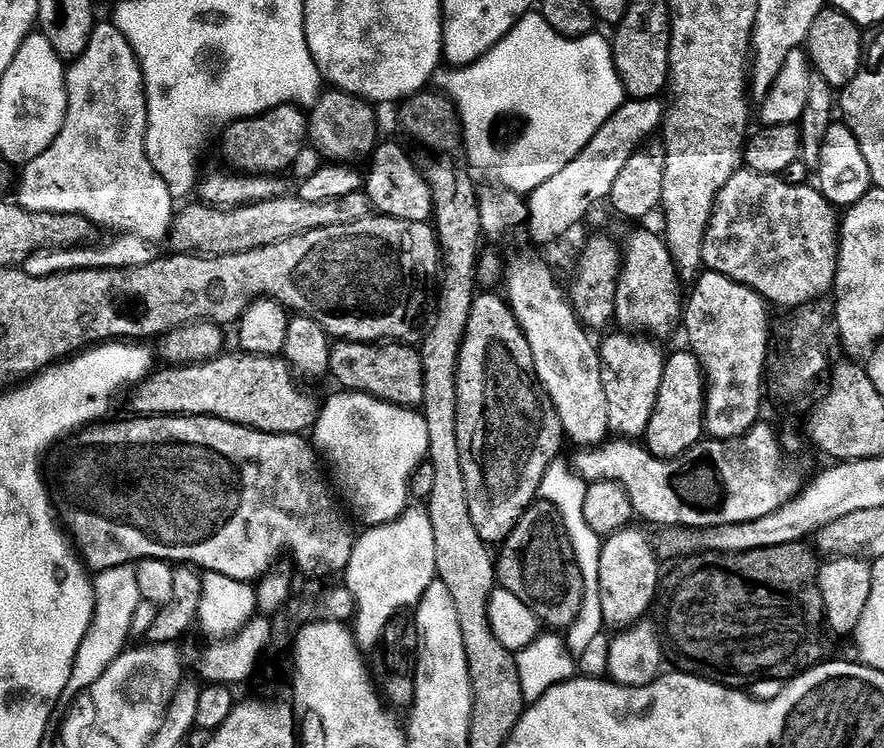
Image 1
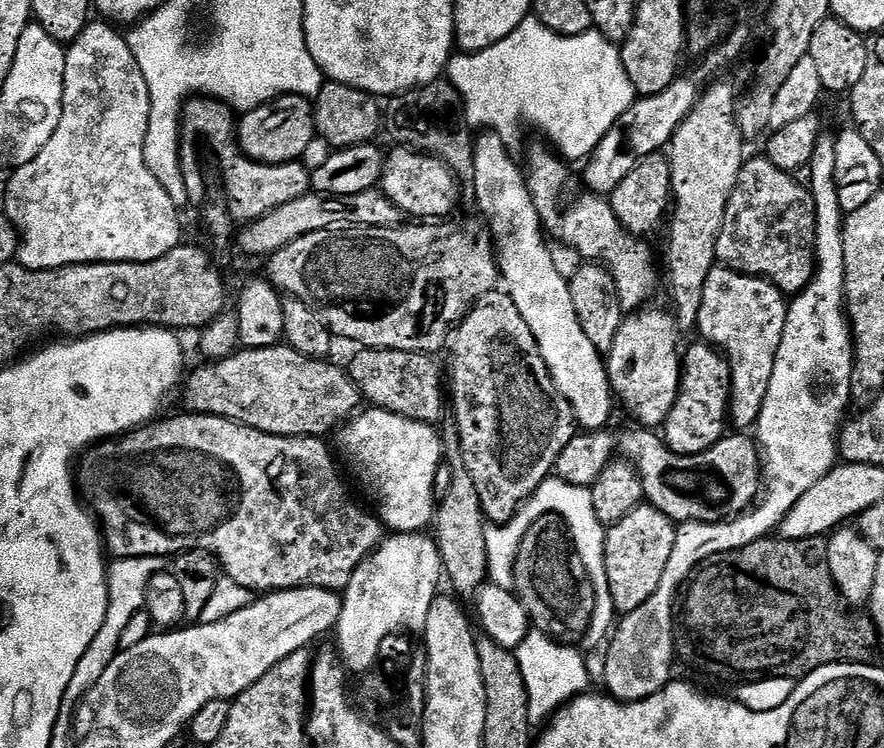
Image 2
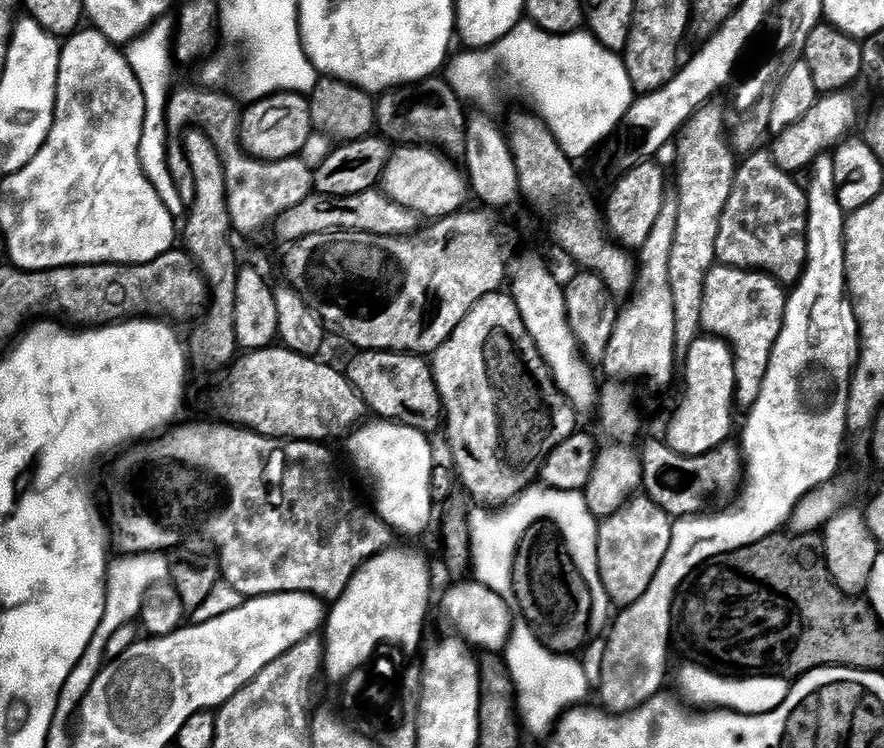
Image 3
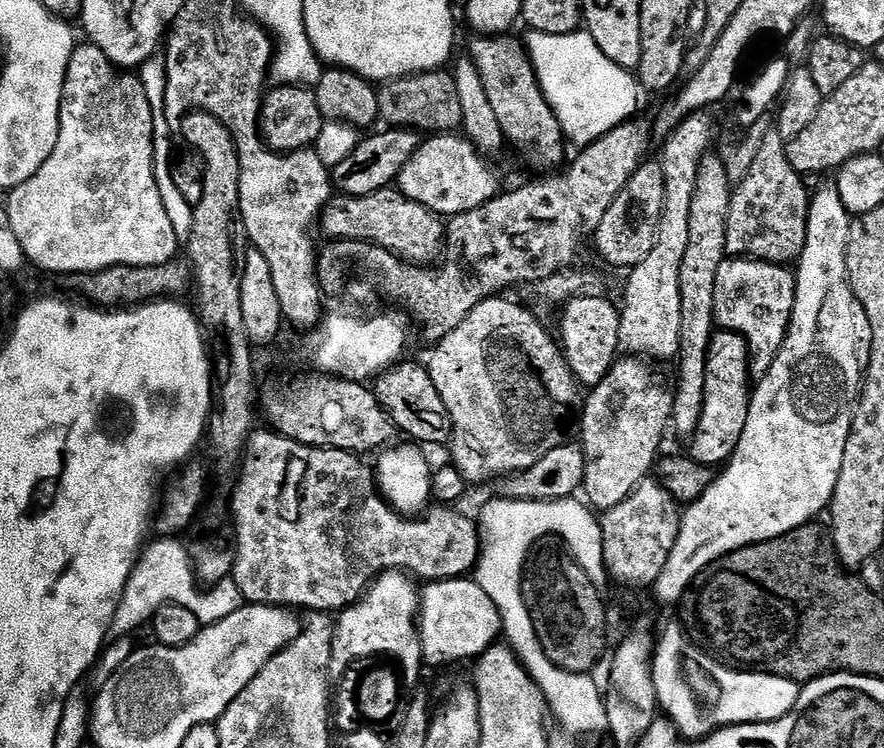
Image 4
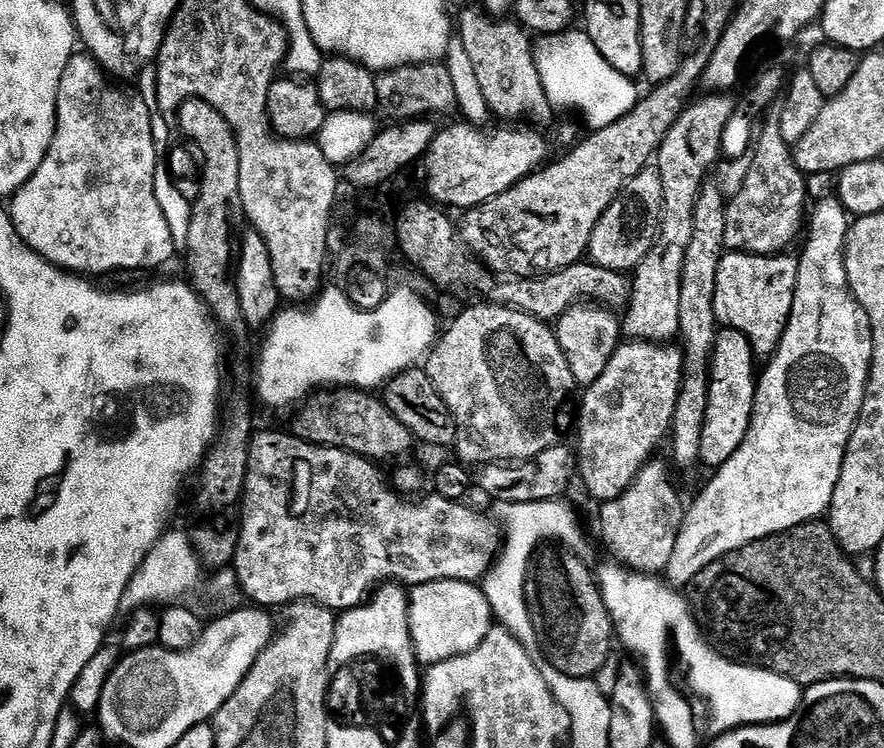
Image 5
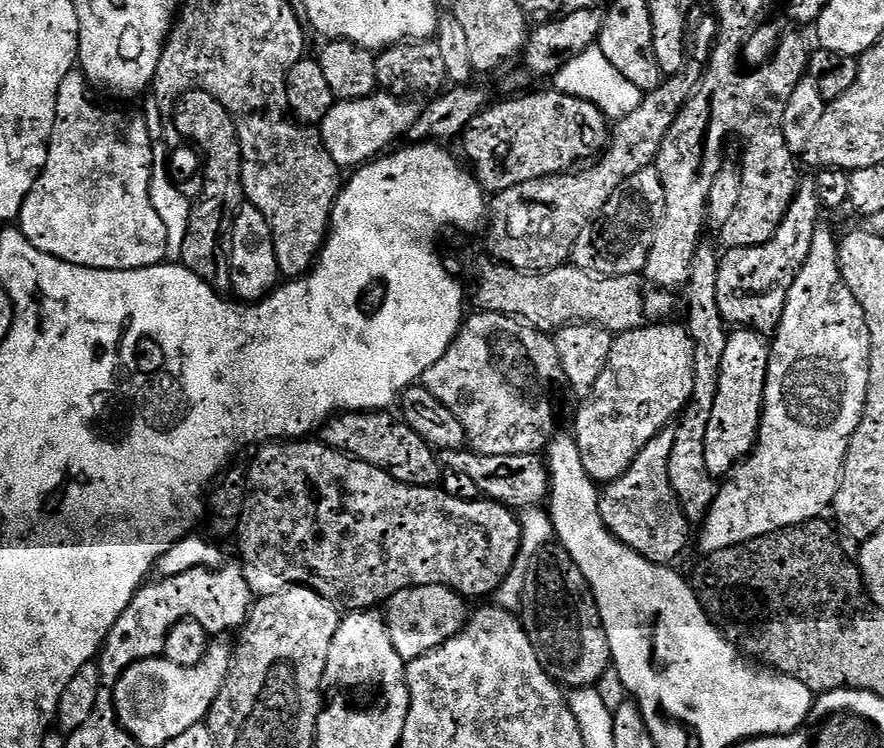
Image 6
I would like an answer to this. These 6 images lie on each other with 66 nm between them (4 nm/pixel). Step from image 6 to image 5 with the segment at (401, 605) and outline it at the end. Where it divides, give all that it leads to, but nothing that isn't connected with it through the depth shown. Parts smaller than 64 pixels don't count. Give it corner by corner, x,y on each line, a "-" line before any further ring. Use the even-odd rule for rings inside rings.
464,580
426,582
415,585
406,597
408,600
408,634
412,639
412,652
417,661
424,666
431,666
474,650
474,646
484,641
486,634
494,624
490,603
484,597
482,588
472,582

